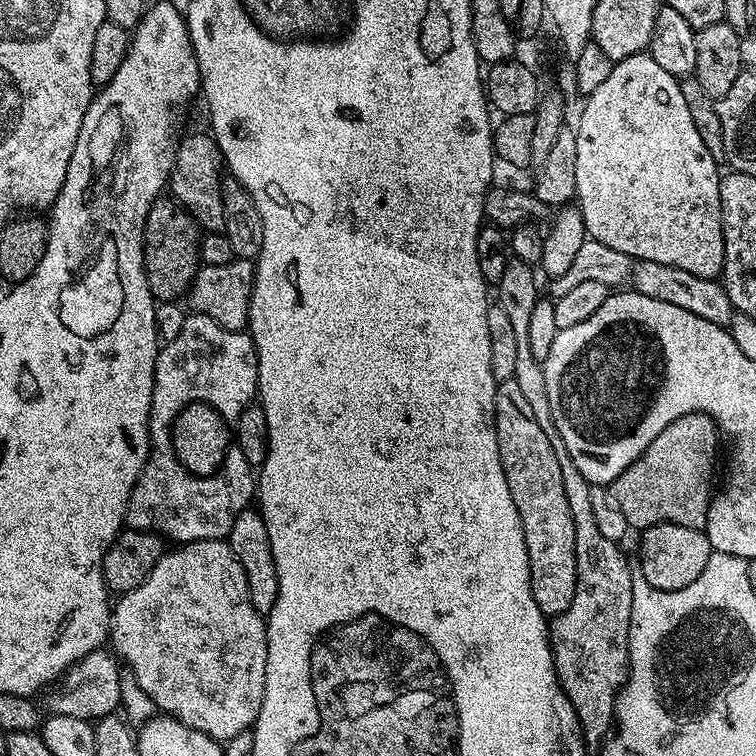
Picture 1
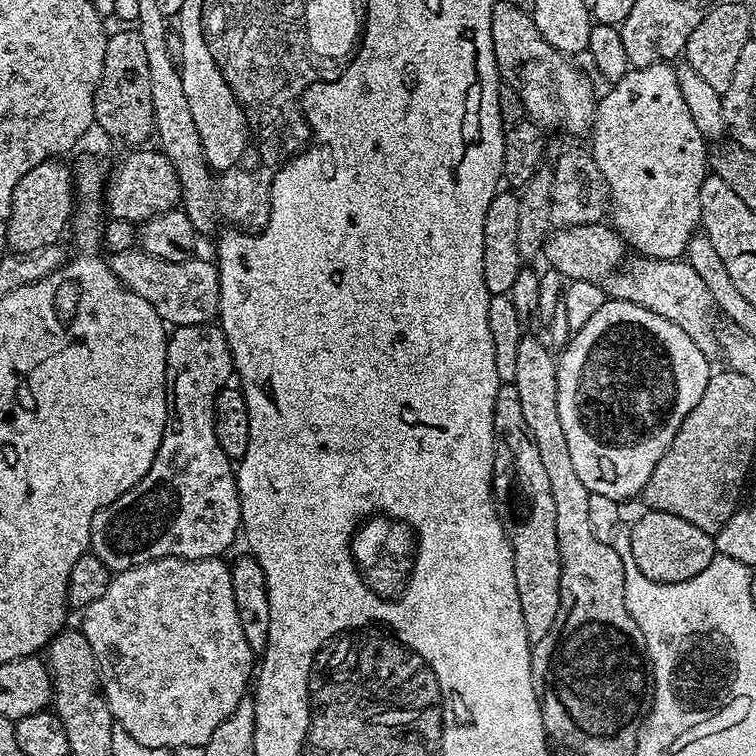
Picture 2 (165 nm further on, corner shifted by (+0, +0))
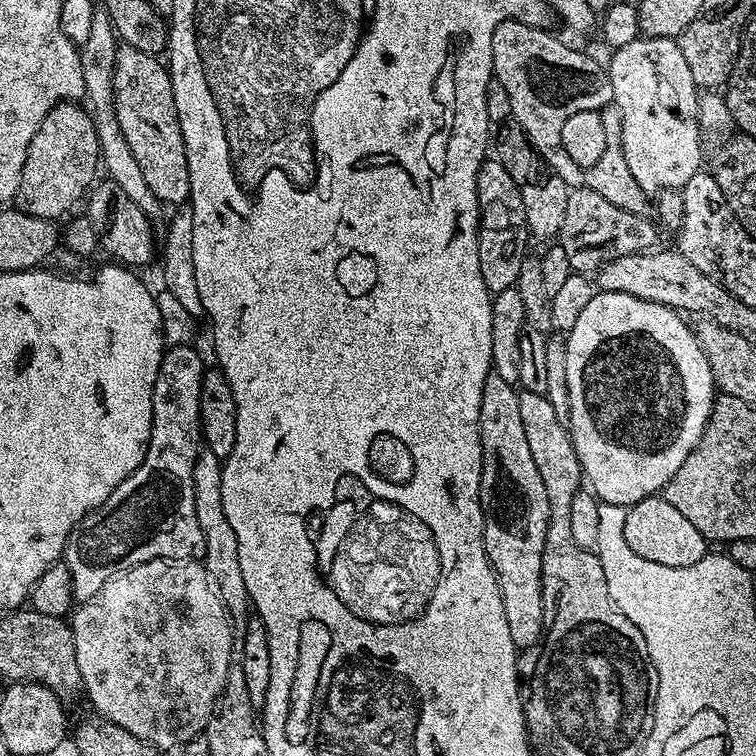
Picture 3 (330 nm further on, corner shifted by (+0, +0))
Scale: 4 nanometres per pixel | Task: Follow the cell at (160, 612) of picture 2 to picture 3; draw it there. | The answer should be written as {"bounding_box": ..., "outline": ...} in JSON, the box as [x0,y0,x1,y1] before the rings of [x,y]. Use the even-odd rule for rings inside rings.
{"bounding_box":[70,558,234,750],"outline":[[[189,558],[187,560],[151,560],[142,562],[130,570],[120,572],[117,576],[111,576],[94,594],[94,598],[83,601],[71,613],[70,623],[74,634],[74,654],[78,658],[78,672],[82,674],[83,695],[88,695],[88,700],[97,708],[99,715],[107,720],[109,724],[122,726],[130,734],[142,738],[148,744],[161,750],[172,748],[175,744],[184,744],[192,740],[196,735],[203,733],[208,726],[208,720],[216,711],[216,701],[220,699],[226,674],[234,663],[234,640],[232,644],[232,631],[234,625],[229,613],[224,611],[224,604],[216,589],[212,587],[212,581],[208,578],[208,571],[204,568],[199,559]]]}

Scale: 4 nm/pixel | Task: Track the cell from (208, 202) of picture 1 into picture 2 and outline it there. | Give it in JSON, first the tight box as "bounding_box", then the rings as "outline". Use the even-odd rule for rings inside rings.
{"bounding_box":[106,150,181,222],"outline":[[[144,150],[129,151],[132,153],[107,177],[106,212],[113,220],[145,222],[151,219],[152,216],[175,209],[181,203],[179,178],[175,174],[175,168],[171,165],[170,158],[164,156],[164,153],[160,150],[154,150],[154,152],[140,151]]]}

